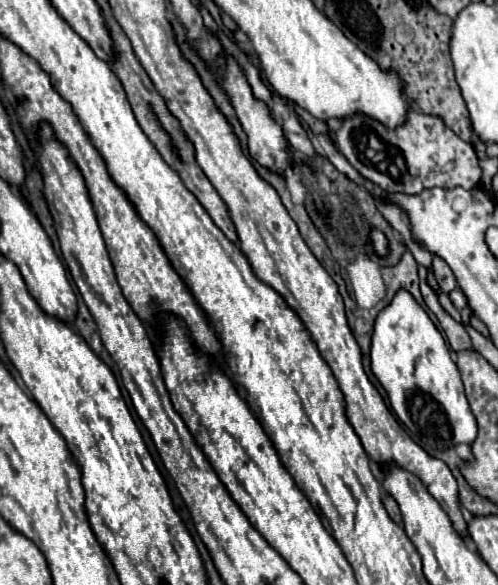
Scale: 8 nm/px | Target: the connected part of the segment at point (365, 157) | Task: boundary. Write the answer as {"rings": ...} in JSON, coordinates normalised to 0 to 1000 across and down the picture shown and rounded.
{"rings":[[[837,188],[817,195],[809,215],[781,222],[757,205],[729,195],[697,202],[669,232],[677,256],[701,274],[701,280],[737,308],[769,321],[773,328],[813,328],[825,332],[829,318],[845,321],[958,321],[966,308],[966,287],[958,280],[958,263],[942,243],[930,243],[902,222],[886,202],[861,202]]]}

